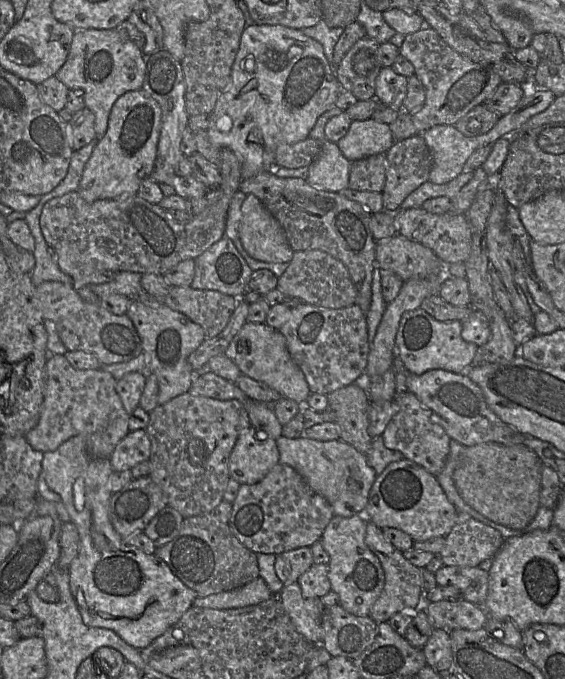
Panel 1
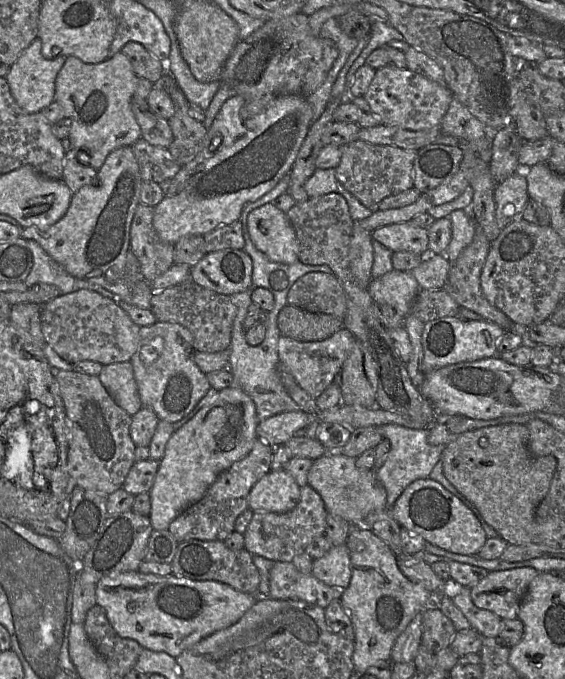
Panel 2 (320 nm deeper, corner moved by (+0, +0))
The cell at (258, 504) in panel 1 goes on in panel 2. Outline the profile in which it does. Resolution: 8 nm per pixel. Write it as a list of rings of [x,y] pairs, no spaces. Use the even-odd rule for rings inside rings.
[[[310,486],[300,487],[298,504],[290,511],[284,513],[253,511],[252,519],[244,532],[245,549],[252,555],[259,555],[273,561],[292,562],[293,558],[303,553],[306,547],[319,536],[324,535],[326,528],[327,510],[320,495]]]

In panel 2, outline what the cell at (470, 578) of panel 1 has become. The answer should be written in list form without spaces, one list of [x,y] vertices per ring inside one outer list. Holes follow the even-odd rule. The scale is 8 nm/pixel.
[[[530,567],[490,571],[470,588],[475,606],[501,619],[518,618],[519,605],[538,571]]]

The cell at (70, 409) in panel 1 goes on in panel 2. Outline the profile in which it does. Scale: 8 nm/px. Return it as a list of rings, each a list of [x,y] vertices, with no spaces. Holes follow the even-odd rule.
[[[60,370],[55,379],[70,425],[67,457],[69,476],[77,486],[106,496],[123,489],[125,478],[135,463],[136,445],[130,436],[131,416],[113,400],[98,376]]]

